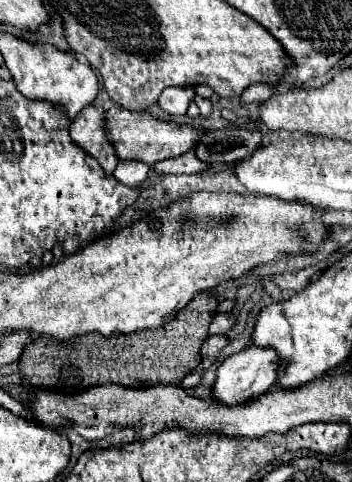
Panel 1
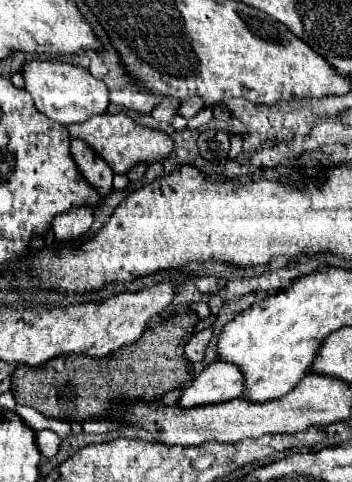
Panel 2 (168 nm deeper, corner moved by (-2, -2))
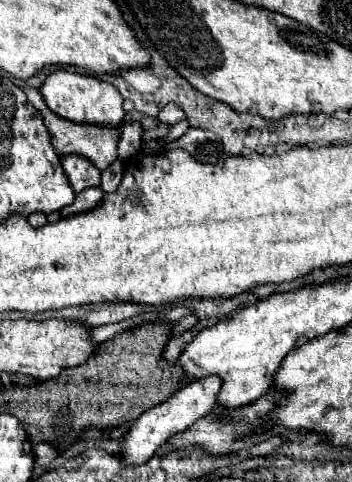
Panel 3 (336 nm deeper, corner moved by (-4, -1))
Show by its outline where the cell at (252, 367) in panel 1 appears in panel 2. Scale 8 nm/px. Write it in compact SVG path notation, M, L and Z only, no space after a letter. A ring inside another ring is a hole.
M214 361L178 397L180 409L216 405L242 397L242 375L236 365Z

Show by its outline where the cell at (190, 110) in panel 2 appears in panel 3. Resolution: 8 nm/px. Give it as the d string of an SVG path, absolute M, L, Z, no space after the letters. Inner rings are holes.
M166 104L158 114L158 120L164 122L164 124L176 124L176 122L180 122L184 118L186 118L186 114L178 104Z

